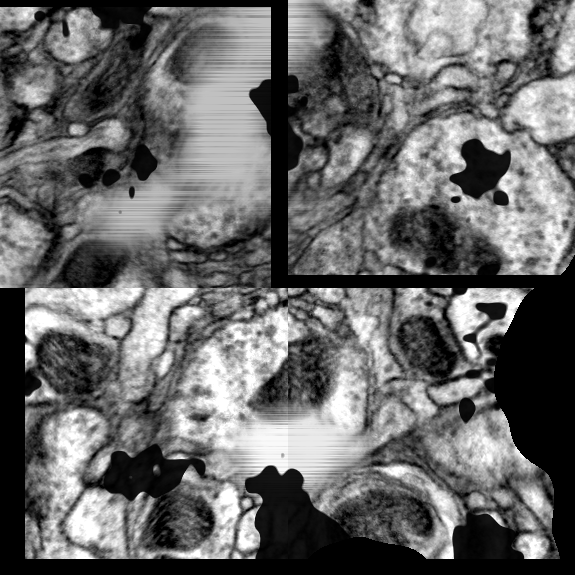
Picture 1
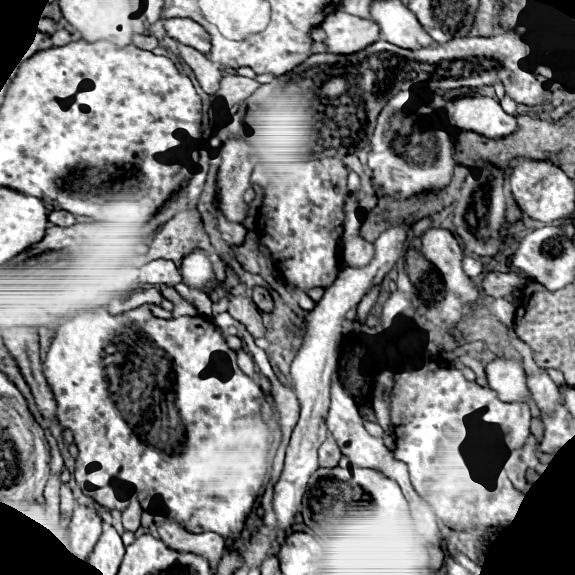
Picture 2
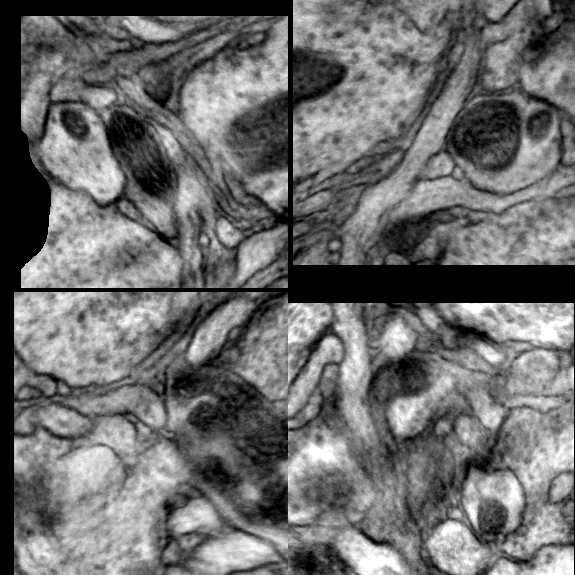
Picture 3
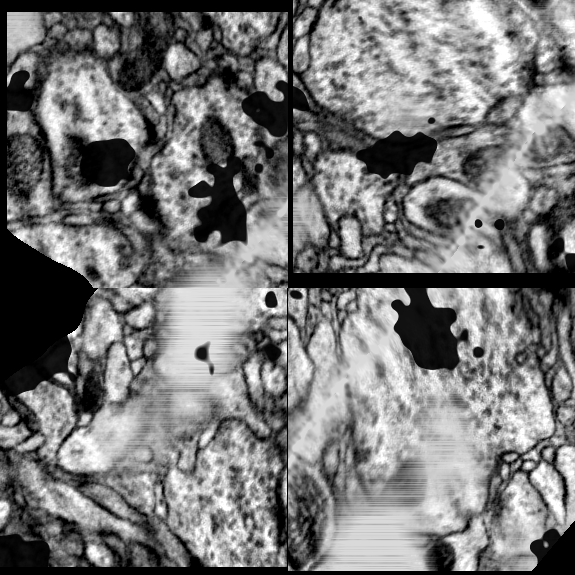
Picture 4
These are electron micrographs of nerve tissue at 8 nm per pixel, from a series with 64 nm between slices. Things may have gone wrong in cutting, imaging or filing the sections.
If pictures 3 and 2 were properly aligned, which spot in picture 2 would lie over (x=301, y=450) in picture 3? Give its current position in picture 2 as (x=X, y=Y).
(x=380, y=154)

